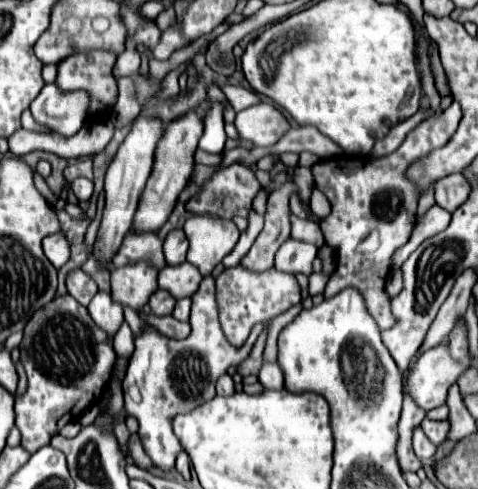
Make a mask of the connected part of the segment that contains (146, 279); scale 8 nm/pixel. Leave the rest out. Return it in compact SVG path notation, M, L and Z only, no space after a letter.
M138 261L134 265L118 267L110 271L110 295L116 303L124 307L132 307L134 311L140 311L146 301L150 299L150 293L158 289L156 283L158 271L150 267L146 261Z

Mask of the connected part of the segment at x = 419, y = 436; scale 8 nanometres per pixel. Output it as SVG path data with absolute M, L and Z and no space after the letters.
M416 427L414 429L412 443L414 443L414 453L416 453L418 459L422 459L422 461L432 459L432 445L430 445L428 437L422 433L422 427Z

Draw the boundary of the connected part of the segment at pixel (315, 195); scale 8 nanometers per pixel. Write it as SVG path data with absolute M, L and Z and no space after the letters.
M314 189L310 199L311 208L315 208L315 210L319 210L320 216L325 218L331 212L331 204L326 198L326 195L322 195L322 191L318 191L318 189Z

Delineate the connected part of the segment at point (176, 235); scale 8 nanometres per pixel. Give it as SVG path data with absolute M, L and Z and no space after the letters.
M174 229L164 239L164 257L168 265L180 265L186 261L188 239L182 229Z

